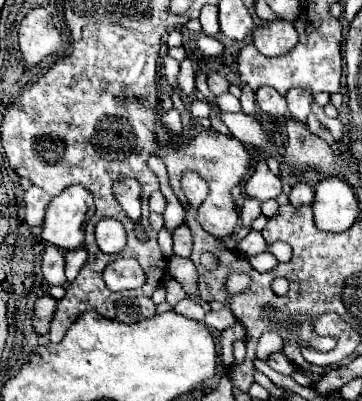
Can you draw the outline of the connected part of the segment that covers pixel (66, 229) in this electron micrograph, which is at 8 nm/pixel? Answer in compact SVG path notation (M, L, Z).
M70 186L54 196L44 214L44 242L62 250L76 250L84 242L84 222L92 194L80 186Z

